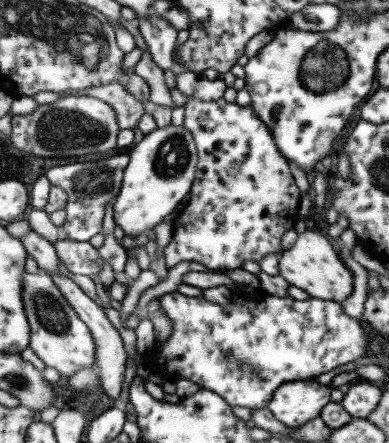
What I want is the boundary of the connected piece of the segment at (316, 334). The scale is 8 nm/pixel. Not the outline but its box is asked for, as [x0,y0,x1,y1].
[145,290,373,410]

